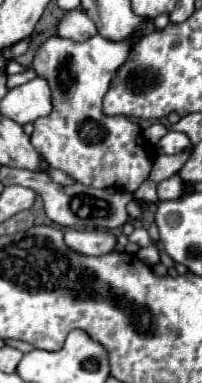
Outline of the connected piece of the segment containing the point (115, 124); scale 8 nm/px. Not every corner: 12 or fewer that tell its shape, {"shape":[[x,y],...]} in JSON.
{"shape":[[55,36],[31,64],[53,112],[31,142],[81,184],[135,192],[153,152],[103,114],[129,42]]}

